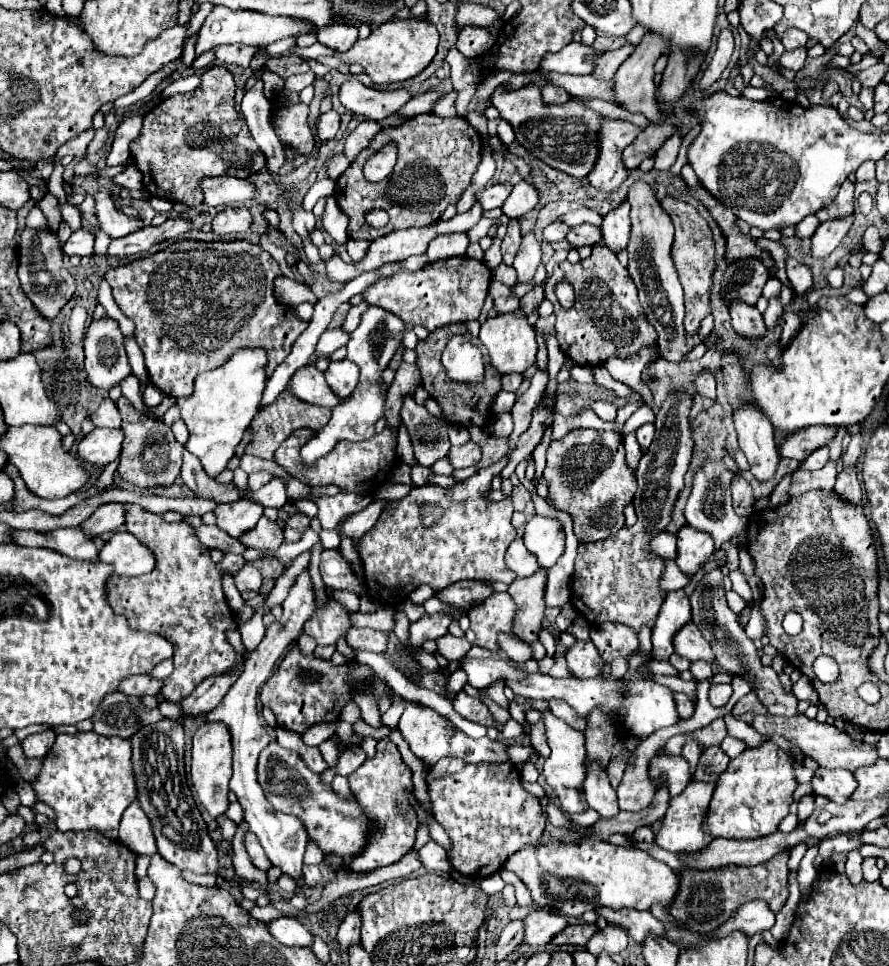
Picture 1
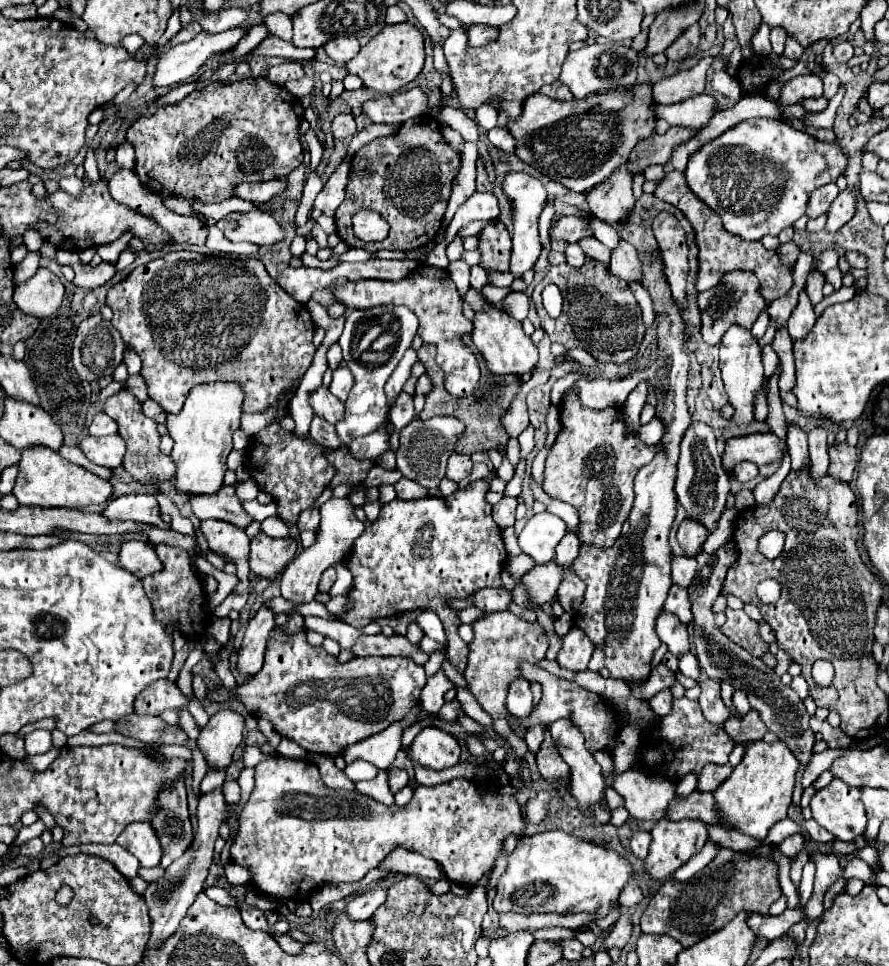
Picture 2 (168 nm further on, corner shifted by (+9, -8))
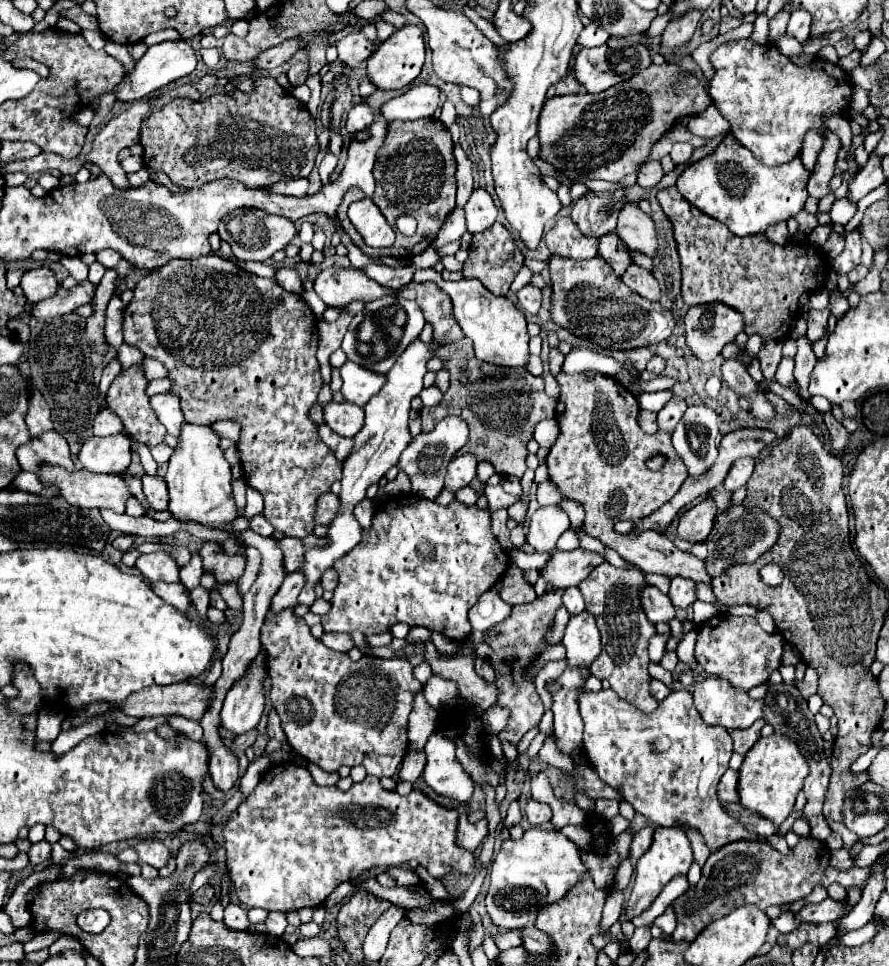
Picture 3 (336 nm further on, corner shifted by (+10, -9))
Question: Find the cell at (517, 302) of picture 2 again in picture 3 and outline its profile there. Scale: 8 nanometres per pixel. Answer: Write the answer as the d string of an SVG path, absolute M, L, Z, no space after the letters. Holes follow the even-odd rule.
M525 285L519 293L517 293L517 305L523 313L527 315L537 315L539 307L541 307L541 289Z

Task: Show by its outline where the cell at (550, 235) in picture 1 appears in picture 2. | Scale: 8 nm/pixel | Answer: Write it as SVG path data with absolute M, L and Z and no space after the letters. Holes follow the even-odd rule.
M580 214L580 216L564 216L558 220L558 224L552 228L552 238L564 240L564 242L578 242L580 238L592 236L590 228L590 216Z

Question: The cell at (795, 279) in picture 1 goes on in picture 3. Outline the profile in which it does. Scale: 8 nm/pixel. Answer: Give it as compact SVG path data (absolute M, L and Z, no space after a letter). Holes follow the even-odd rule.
M801 335L795 339L797 343L797 355L795 355L795 379L799 383L799 393L803 395L803 399L809 399L811 395L807 395L807 383L809 383L809 375L817 363L817 357L813 353L813 347L807 339L807 335Z

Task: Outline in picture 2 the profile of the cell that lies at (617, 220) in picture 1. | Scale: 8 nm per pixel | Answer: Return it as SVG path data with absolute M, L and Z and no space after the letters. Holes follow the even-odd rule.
M622 240L620 246L612 252L610 272L614 276L618 276L620 280L626 280L626 282L642 282L640 266L642 266L642 262L638 258L636 248Z

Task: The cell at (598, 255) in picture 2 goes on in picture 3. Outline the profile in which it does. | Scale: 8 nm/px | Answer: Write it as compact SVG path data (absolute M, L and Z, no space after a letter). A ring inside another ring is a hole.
M609 233L609 235L603 235L599 239L599 255L613 267L613 271L621 277L623 275L623 269L627 269L627 263L633 263L629 253L627 253L627 247L623 245L623 241Z

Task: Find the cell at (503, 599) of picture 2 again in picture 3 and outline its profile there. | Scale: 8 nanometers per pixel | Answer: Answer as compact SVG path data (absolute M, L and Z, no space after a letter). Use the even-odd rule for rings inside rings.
M511 565L511 567L507 569L505 581L501 583L499 597L501 597L505 603L509 603L509 605L521 605L521 603L531 603L537 595L535 595L533 585L529 585L529 583L523 579L523 571L521 571L517 565Z

